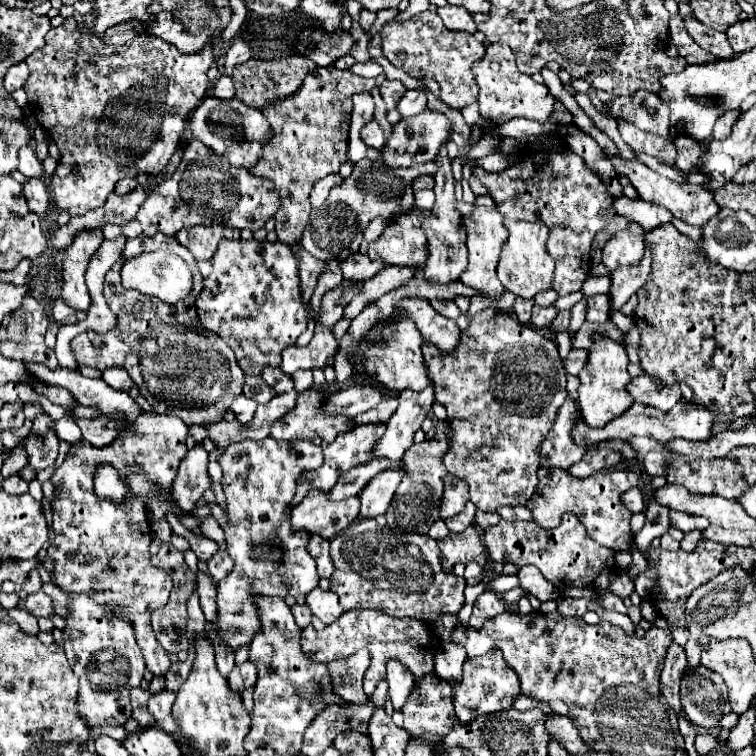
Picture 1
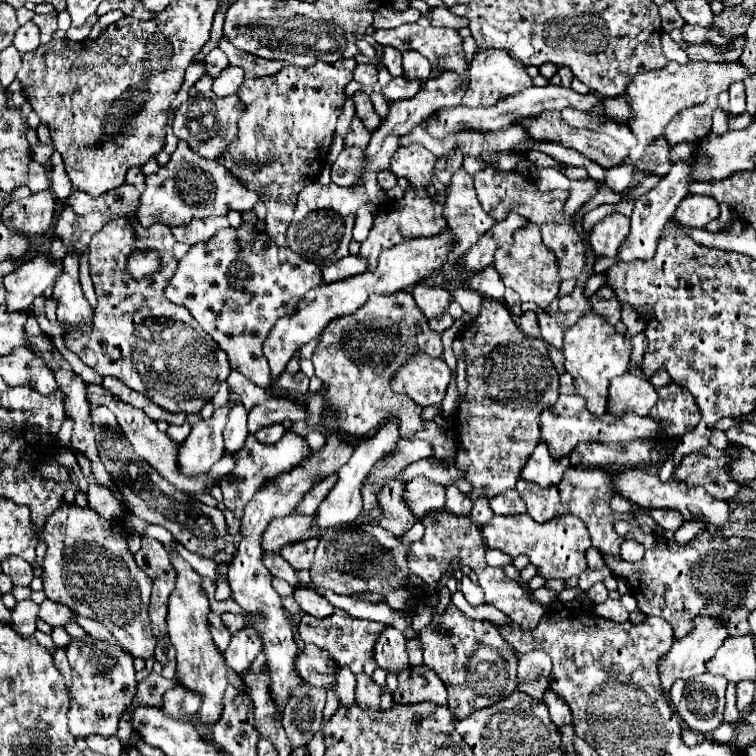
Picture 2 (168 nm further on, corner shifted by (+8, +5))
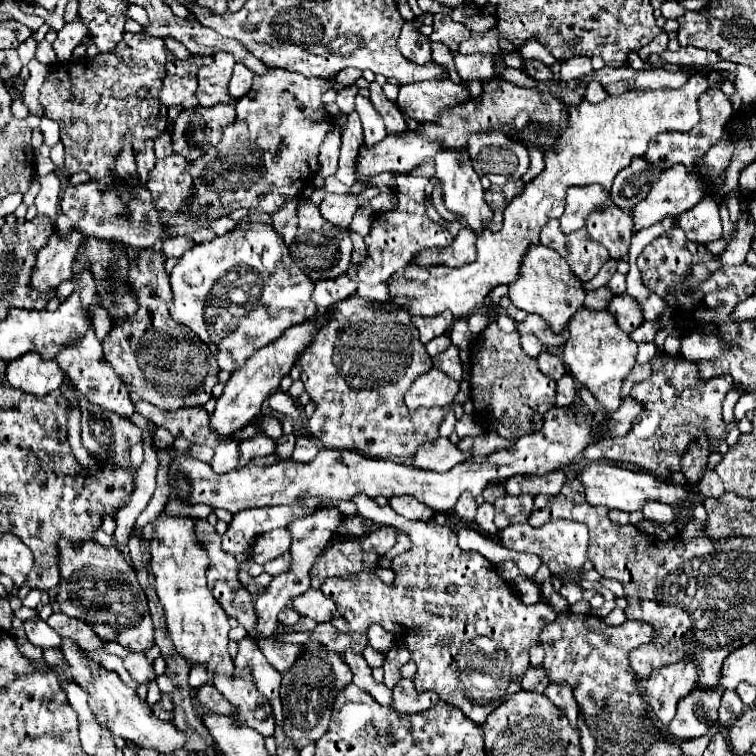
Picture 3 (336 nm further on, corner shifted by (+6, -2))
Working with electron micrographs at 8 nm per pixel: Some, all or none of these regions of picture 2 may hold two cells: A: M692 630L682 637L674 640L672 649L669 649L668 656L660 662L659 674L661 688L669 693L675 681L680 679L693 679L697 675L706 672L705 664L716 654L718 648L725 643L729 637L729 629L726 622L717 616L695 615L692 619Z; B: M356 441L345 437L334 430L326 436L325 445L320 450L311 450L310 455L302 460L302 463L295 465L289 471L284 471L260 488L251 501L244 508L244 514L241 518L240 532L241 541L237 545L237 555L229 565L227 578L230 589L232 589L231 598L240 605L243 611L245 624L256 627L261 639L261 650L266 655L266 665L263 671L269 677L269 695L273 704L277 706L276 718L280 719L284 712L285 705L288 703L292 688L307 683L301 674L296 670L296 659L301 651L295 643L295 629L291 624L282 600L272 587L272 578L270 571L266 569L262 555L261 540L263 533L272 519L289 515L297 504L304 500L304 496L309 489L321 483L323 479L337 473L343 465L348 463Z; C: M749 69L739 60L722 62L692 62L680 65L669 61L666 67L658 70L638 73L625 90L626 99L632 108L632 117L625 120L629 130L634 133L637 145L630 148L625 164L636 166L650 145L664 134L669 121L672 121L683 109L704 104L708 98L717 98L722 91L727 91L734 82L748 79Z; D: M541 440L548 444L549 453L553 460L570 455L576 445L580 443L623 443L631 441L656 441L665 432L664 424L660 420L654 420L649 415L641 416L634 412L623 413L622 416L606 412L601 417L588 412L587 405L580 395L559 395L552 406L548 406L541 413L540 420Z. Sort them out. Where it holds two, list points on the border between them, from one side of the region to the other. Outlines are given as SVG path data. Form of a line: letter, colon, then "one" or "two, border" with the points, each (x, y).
A: one
B: one
C: one
D: one

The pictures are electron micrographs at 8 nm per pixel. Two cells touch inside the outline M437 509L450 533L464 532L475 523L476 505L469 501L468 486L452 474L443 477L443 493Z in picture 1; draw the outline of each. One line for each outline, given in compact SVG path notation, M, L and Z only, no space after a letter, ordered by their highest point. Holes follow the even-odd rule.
M447 473L443 477L443 493L440 504L437 505L441 520L452 518L464 509L466 501L469 501L468 486L461 478Z
M466 501L466 505L464 505L464 509L461 512L445 520L445 524L448 526L447 528L450 530L450 533L461 533L472 526L475 523L475 512L476 505L473 505L471 501Z

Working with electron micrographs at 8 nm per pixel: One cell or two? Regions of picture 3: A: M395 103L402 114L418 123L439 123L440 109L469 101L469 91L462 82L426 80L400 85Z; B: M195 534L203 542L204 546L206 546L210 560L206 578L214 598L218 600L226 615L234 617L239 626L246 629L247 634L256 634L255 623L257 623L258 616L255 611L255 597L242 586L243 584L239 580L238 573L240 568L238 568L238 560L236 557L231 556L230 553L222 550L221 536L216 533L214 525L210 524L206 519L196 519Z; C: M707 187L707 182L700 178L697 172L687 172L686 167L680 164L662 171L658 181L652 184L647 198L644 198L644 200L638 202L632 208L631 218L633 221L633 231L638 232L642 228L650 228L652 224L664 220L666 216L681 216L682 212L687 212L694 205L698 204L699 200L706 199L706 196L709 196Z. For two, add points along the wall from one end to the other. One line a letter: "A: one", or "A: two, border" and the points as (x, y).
A: one
B: one
C: one

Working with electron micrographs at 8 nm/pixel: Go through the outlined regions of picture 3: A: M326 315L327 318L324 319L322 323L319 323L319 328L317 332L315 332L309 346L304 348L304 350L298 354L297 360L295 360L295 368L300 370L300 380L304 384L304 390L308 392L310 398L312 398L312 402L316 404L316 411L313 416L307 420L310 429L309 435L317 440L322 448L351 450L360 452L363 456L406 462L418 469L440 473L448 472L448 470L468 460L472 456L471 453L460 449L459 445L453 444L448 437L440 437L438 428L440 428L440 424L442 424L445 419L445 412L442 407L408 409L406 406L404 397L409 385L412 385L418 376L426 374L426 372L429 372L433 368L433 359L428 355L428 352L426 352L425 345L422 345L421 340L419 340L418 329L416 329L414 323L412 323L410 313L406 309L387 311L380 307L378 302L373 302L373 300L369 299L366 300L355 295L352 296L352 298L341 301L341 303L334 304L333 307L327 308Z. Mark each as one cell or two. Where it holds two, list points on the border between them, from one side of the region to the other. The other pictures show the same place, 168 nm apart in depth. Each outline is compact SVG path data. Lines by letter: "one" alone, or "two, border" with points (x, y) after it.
A: two, border (441, 437), (424, 442), (408, 462)

